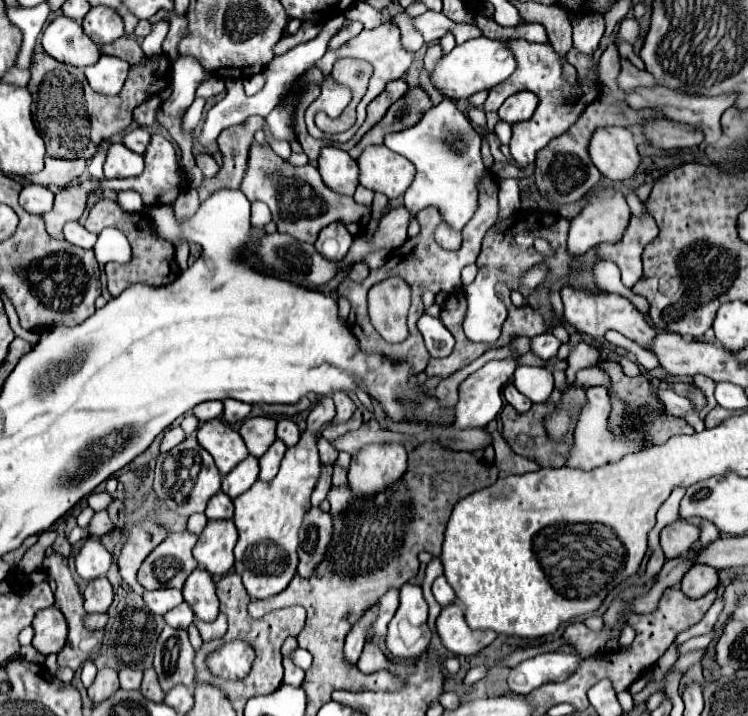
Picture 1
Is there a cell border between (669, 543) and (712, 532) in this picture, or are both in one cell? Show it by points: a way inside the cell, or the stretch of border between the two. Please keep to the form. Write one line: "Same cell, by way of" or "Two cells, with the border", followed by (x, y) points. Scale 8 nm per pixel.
Two cells, with the border (689, 521), (690, 523), (695, 524), (695, 526), (698, 526), (700, 530), (700, 538), (691, 546), (690, 551)

